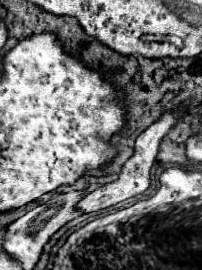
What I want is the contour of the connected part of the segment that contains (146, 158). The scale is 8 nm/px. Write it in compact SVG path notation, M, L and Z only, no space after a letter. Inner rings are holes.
M176 107L174 111L164 113L154 125L150 125L146 131L142 131L142 133L138 135L138 139L136 139L134 155L124 163L118 181L108 183L108 185L104 185L104 187L100 187L100 189L88 193L86 197L82 197L78 209L80 209L82 213L98 213L98 211L102 211L102 209L114 207L114 205L118 205L118 203L122 203L122 201L126 201L126 199L130 199L130 197L136 197L136 195L144 193L144 191L150 187L150 167L152 167L152 163L154 163L154 159L156 159L156 155L158 155L160 141L162 141L162 137L174 127L174 123L178 121L180 111L182 111L182 107Z

